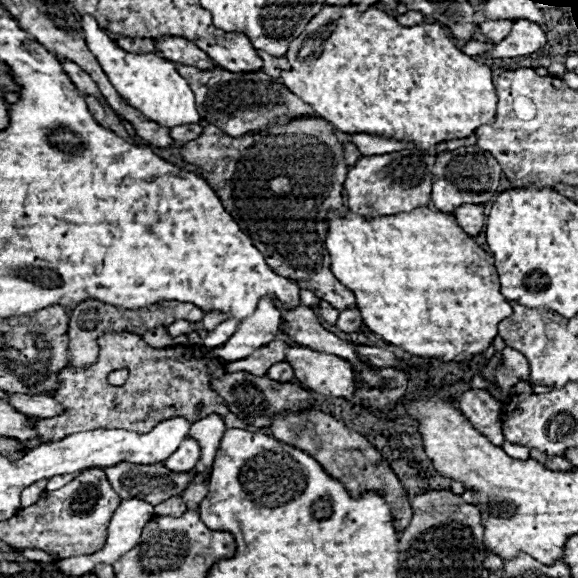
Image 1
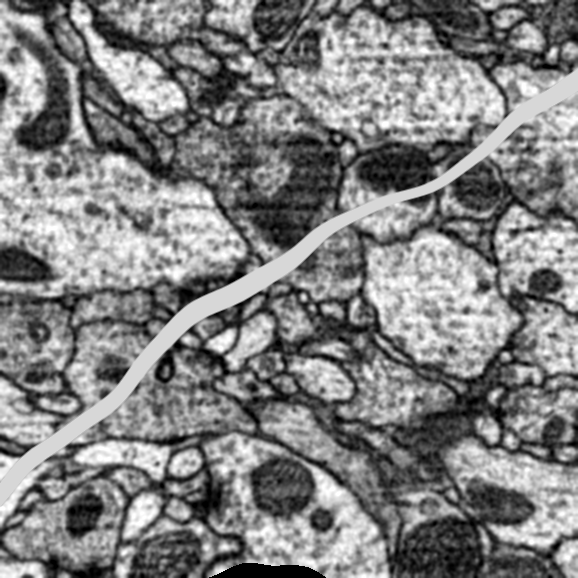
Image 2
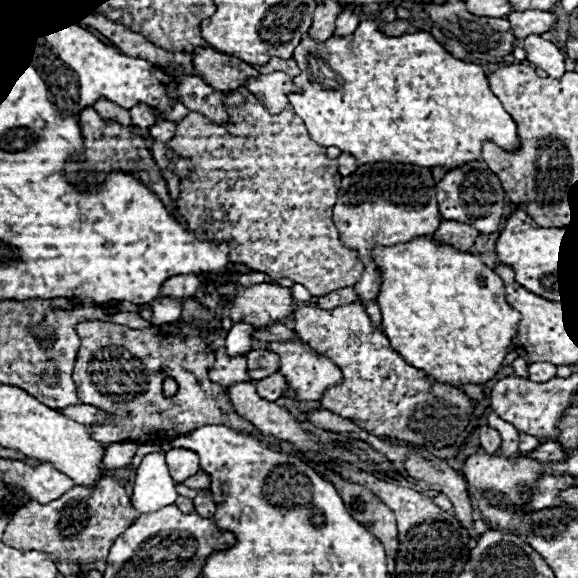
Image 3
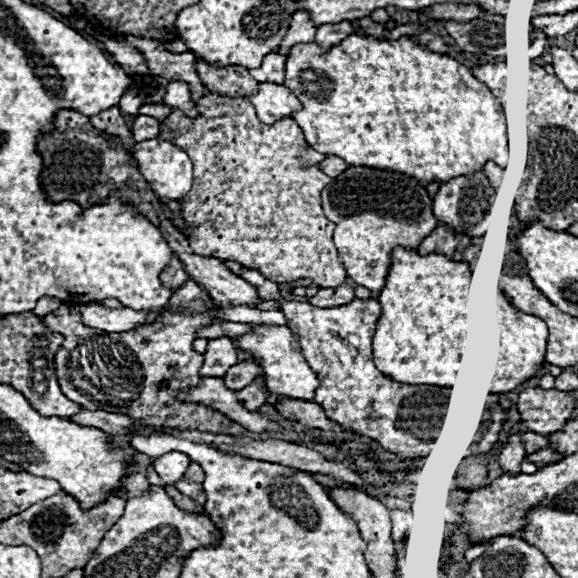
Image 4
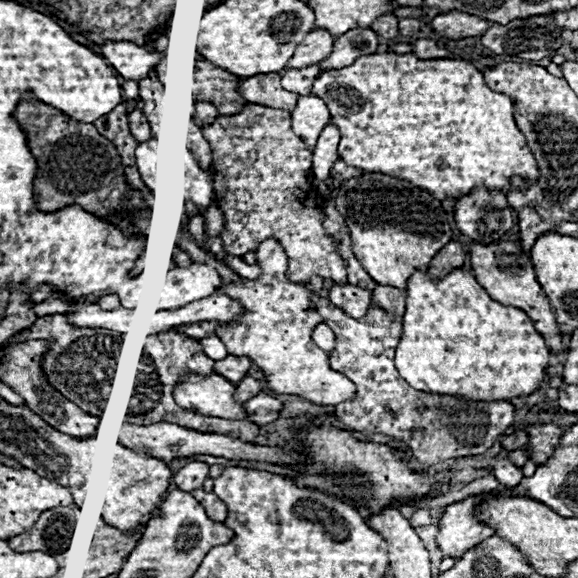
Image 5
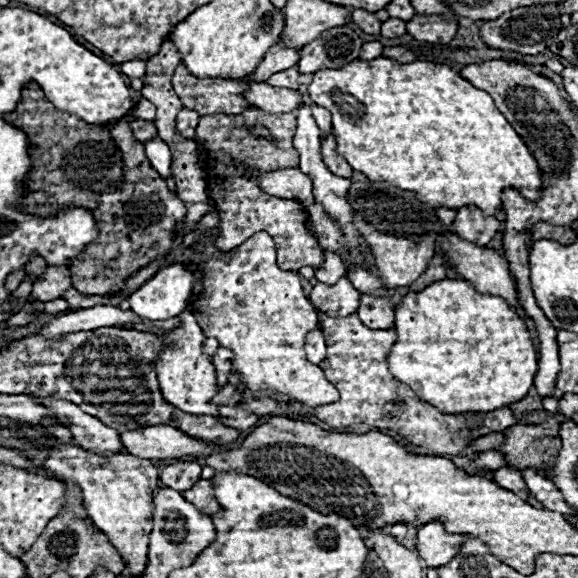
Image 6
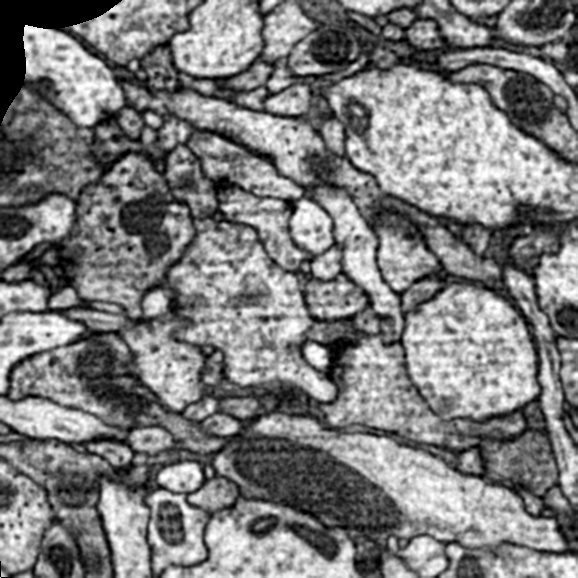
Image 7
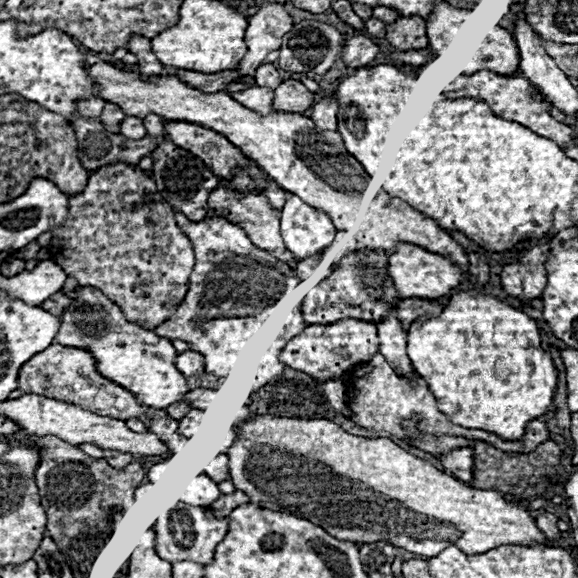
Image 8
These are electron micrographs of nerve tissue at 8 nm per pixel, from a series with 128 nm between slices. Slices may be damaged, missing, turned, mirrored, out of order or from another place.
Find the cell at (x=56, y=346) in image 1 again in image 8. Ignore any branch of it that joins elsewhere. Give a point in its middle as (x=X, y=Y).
(x=118, y=460)

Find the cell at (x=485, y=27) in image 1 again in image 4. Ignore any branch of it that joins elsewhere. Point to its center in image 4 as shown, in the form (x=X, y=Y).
(x=554, y=27)

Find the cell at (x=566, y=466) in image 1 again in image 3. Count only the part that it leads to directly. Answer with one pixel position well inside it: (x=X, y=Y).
(x=527, y=445)

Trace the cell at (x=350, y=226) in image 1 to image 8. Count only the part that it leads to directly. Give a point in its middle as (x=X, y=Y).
(x=485, y=360)

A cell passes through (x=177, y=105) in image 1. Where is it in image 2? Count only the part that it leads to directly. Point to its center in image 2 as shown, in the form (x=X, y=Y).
(x=140, y=80)

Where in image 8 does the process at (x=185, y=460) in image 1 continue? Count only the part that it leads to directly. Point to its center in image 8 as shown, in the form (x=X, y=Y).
(x=196, y=489)

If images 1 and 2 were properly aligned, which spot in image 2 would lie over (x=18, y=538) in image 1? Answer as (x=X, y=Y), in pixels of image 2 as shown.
(x=23, y=544)

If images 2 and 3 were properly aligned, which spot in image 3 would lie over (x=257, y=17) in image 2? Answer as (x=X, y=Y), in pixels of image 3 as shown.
(x=261, y=23)

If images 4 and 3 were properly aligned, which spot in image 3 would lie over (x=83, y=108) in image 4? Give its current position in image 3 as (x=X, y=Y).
(x=94, y=110)

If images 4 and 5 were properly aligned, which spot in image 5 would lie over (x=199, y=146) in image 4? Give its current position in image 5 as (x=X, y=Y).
(x=225, y=150)

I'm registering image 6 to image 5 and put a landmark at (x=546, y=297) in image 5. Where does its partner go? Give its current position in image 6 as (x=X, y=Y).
(x=533, y=295)

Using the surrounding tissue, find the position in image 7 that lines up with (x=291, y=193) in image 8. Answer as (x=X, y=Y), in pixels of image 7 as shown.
(x=296, y=196)

